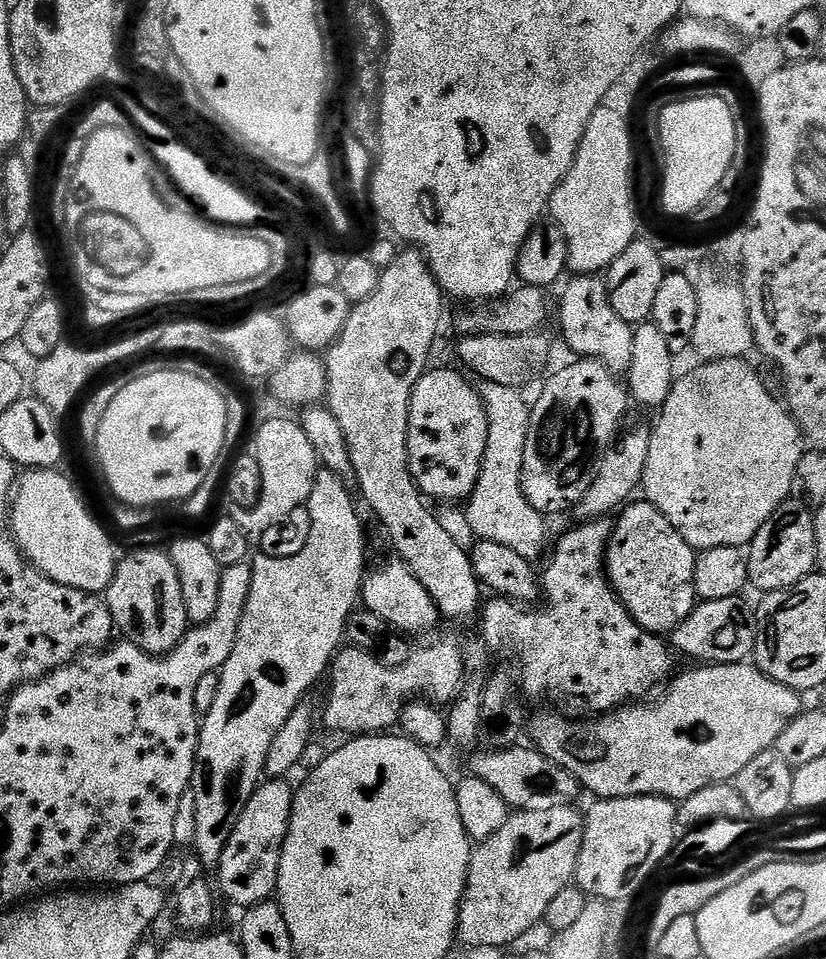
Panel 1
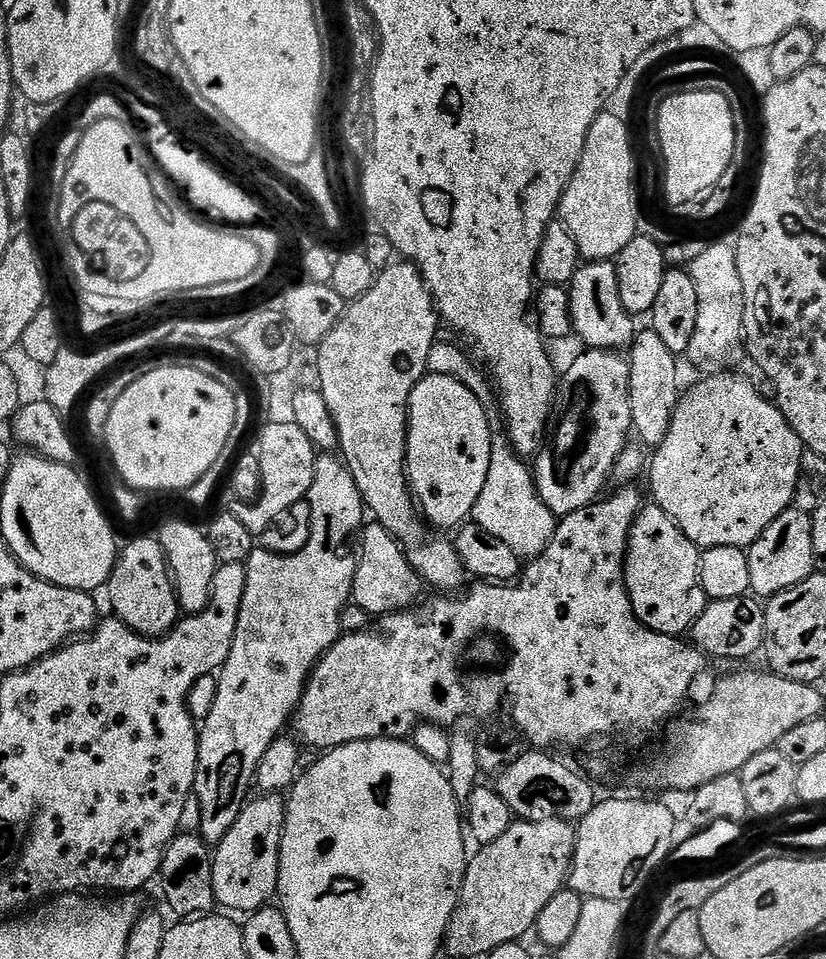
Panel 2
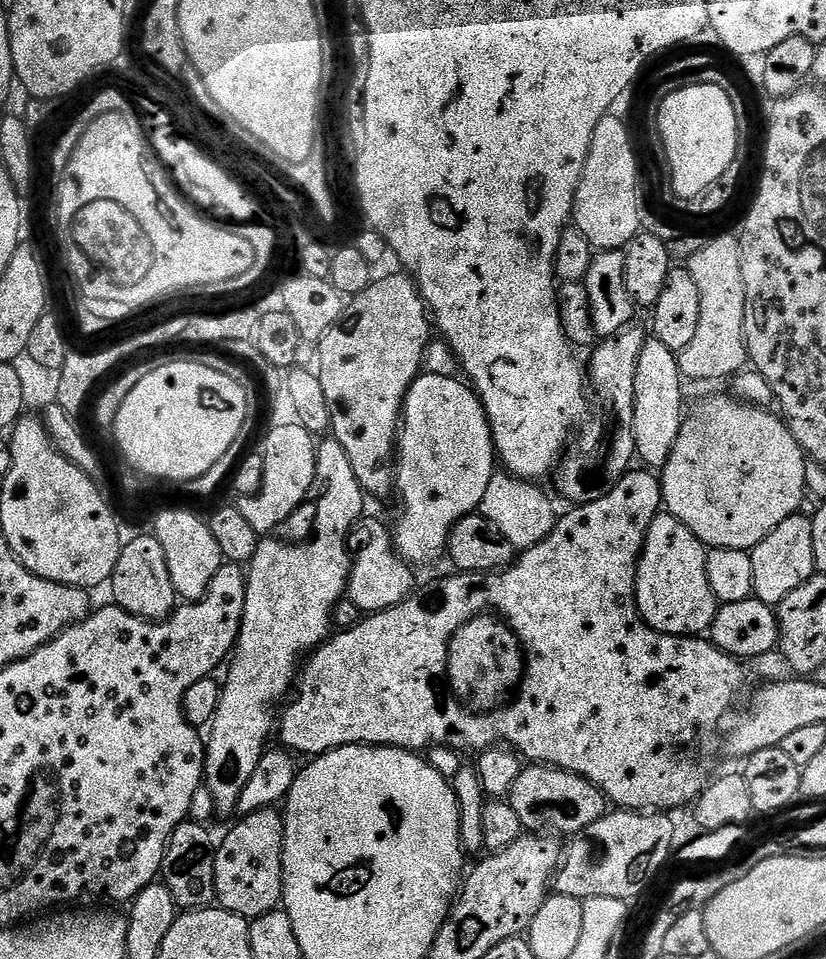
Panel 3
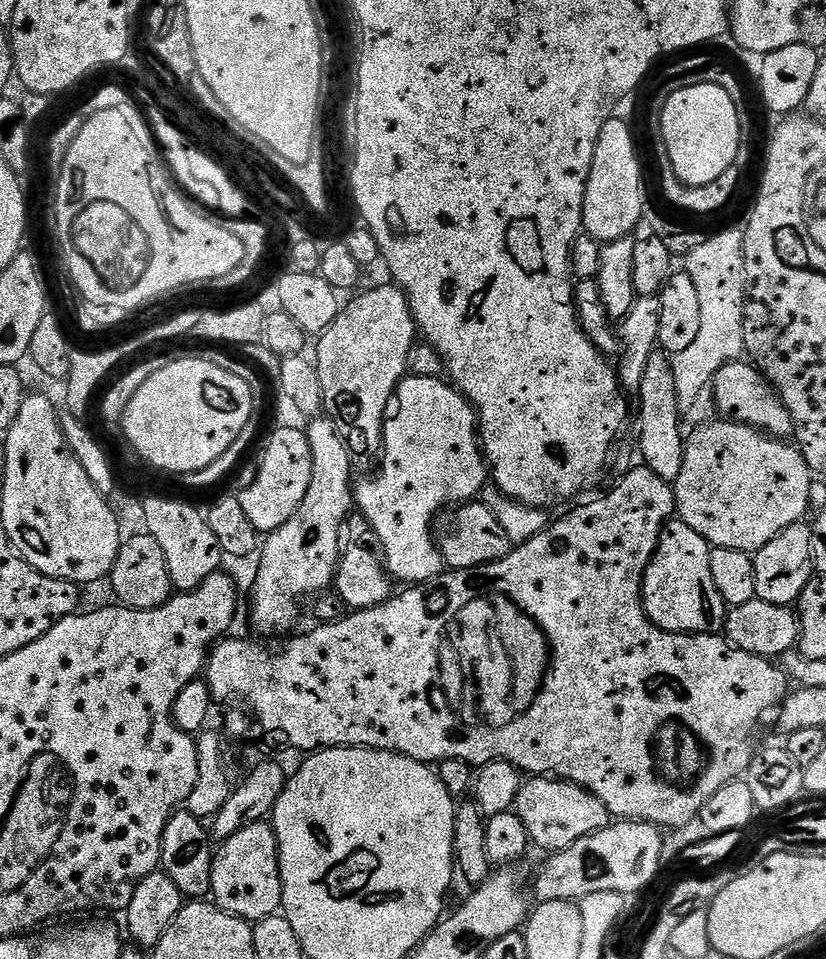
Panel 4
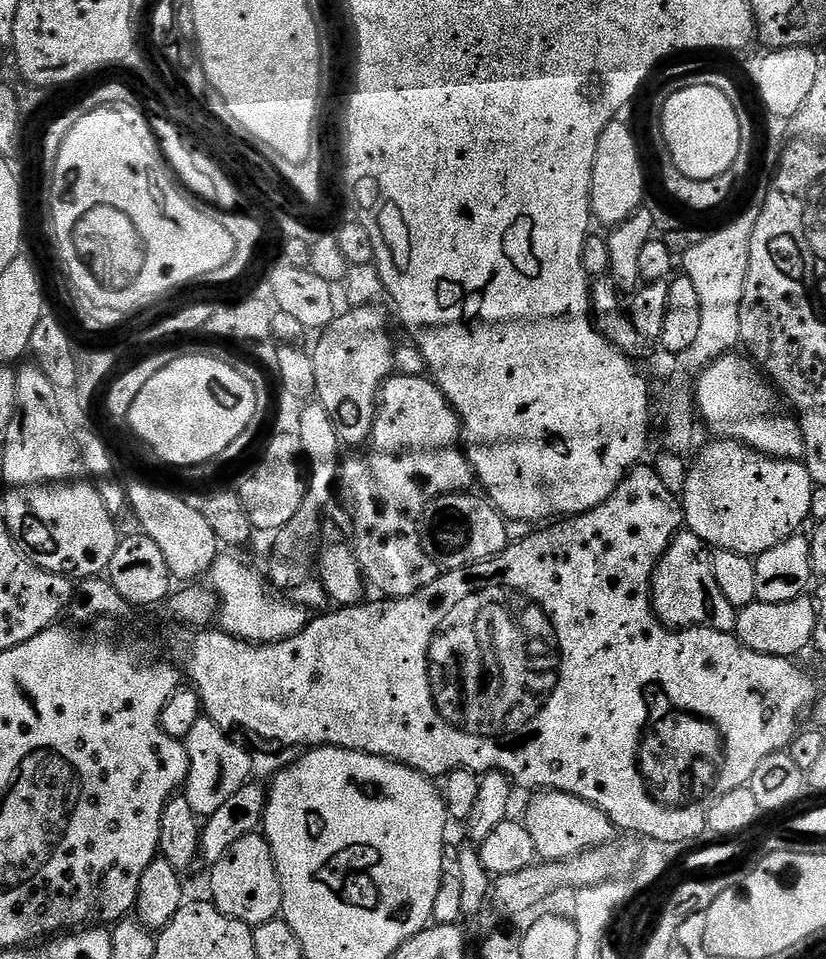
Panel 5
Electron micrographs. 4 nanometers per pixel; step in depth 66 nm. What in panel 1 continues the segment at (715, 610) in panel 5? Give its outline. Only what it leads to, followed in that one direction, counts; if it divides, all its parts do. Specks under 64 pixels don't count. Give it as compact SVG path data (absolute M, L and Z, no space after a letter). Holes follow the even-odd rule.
M640 498L615 517L604 566L628 613L647 632L671 634L698 603L694 586L697 555L697 549L690 547L668 519L647 499Z

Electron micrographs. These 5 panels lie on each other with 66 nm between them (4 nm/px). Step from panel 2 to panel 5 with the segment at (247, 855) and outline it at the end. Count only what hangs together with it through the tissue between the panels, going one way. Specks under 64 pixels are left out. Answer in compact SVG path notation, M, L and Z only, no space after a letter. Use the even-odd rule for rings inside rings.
M259 831L238 838L238 842L234 842L230 850L226 850L222 859L217 864L211 865L210 871L212 871L210 900L218 910L222 910L222 914L241 920L249 926L265 924L281 915L282 882L278 878L272 847Z

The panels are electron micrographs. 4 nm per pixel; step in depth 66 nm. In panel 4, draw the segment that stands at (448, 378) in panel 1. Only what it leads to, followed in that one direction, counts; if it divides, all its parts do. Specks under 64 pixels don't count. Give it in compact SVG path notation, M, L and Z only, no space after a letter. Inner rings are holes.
M405 375L396 387L396 395L384 415L384 465L373 480L355 485L354 504L368 519L380 543L382 563L391 579L404 586L423 586L427 580L445 571L446 565L434 539L434 521L441 512L472 502L490 480L490 469L484 459L476 409L447 379Z

